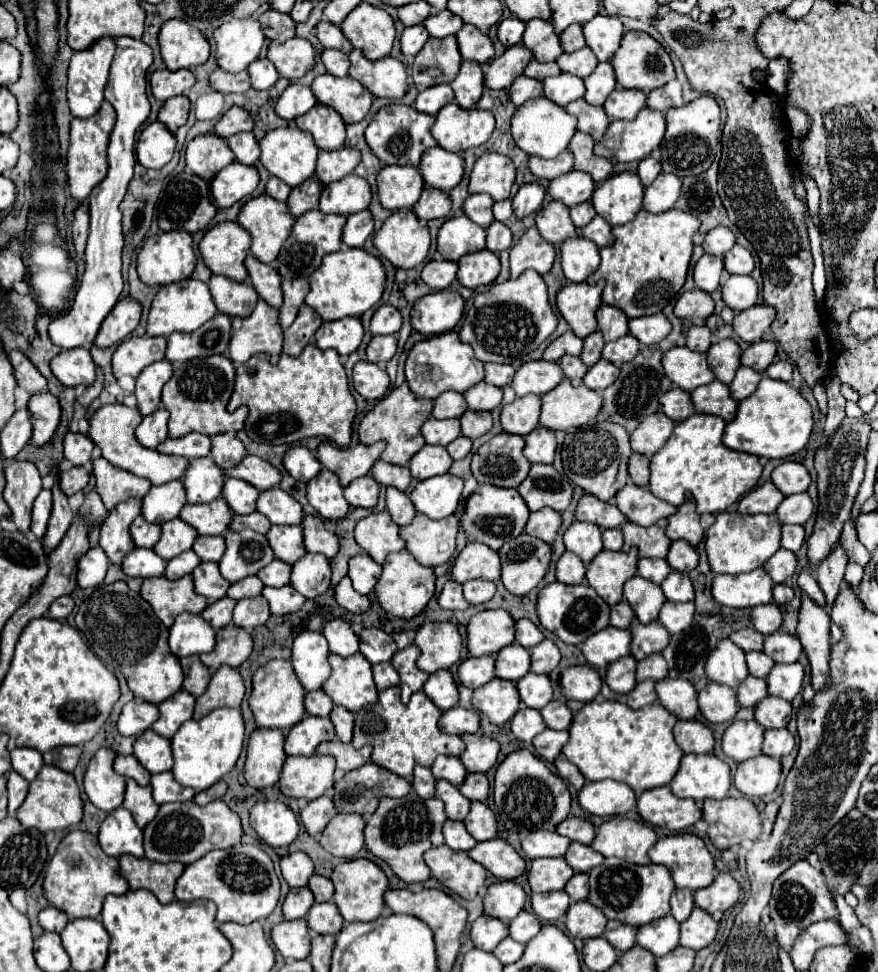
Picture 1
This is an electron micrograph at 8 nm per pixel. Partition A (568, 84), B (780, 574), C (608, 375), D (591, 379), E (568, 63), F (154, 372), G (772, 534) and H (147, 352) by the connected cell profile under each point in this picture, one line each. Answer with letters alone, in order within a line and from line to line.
A
B
C D
E
F
G
H

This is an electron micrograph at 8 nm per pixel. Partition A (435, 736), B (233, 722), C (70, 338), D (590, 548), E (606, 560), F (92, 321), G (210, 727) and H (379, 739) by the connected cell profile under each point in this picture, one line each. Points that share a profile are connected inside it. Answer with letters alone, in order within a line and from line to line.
A H
B G
C F
D
E

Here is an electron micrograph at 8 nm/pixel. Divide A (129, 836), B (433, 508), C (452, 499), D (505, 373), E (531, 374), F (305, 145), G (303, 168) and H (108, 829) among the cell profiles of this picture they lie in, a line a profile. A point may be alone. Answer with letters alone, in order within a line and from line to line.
A H
B C
D
E
F G

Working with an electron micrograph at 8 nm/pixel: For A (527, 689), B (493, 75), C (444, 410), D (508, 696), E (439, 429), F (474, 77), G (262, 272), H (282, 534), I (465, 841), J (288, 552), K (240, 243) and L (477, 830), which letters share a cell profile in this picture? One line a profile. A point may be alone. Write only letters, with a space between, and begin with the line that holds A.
A
B
C
D
E
F
G
H J
I
K
L

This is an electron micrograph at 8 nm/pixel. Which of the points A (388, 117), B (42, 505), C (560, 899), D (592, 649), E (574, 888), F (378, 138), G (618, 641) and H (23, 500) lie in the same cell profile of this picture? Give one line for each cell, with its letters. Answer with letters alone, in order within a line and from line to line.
A F
B
C
D G
E
H

